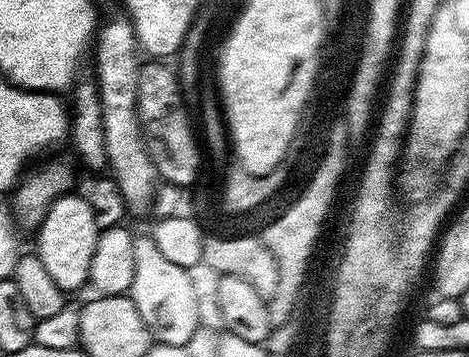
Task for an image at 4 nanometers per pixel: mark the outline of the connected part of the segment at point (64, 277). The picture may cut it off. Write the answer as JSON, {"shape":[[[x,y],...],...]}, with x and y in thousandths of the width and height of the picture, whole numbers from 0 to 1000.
{"shape":[[[154,535],[124,552],[104,580],[96,613],[83,627],[79,661],[83,661],[83,697],[79,717],[96,751],[104,756],[104,773],[122,804],[136,815],[168,810],[183,801],[190,787],[190,748],[198,737],[198,703],[207,703],[207,669],[211,639],[198,616],[198,591],[190,583],[183,549]]]}

